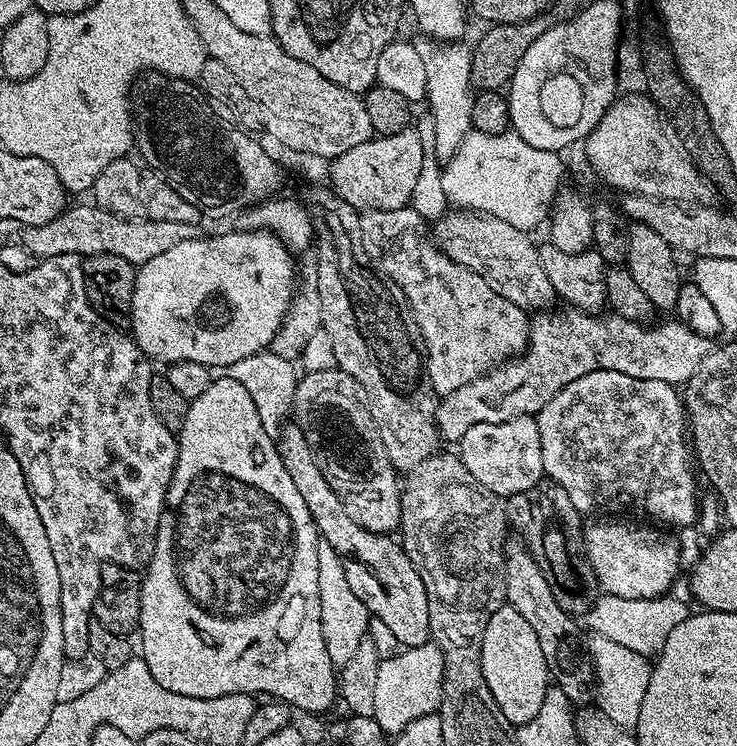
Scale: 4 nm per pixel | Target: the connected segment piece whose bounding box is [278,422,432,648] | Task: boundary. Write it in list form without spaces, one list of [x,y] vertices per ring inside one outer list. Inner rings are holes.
[[[295,423],[283,425],[278,436],[278,447],[282,466],[286,466],[286,474],[290,474],[298,494],[302,494],[302,502],[306,502],[306,510],[310,510],[310,518],[320,539],[334,546],[334,554],[338,554],[342,570],[346,570],[346,579],[350,581],[354,594],[362,598],[369,617],[382,619],[404,648],[429,643],[432,631],[426,586],[422,586],[422,578],[418,578],[418,570],[405,554],[403,543],[396,541],[395,544],[391,535],[358,526],[358,522],[346,514],[338,494],[334,494],[330,482],[326,482],[324,471],[318,466],[308,439]]]

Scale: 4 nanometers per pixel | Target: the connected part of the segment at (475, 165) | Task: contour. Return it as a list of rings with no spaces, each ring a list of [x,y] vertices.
[[[475,130],[468,133],[468,137],[458,146],[454,158],[448,160],[442,168],[441,180],[442,190],[448,199],[449,205],[460,210],[469,212],[482,212],[486,216],[502,218],[502,222],[510,222],[510,226],[521,227],[520,204],[528,208],[549,207],[554,193],[561,187],[560,175],[564,172],[564,164],[561,153],[550,150],[538,150],[530,146],[520,136],[505,134],[495,136],[494,134],[482,134]]]

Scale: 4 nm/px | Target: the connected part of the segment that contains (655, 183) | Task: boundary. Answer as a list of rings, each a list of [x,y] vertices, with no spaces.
[[[647,94],[624,96],[612,101],[606,114],[583,141],[592,168],[620,194],[652,196],[655,200],[692,202],[706,189],[706,181],[684,153],[660,107]]]

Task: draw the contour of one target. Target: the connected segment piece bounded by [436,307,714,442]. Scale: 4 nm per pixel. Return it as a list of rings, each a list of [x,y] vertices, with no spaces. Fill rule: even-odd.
[[[574,307],[564,310],[568,312],[556,311],[540,310],[531,317],[528,346],[519,356],[497,363],[491,372],[474,378],[474,382],[466,382],[466,386],[458,386],[458,390],[437,403],[436,428],[445,441],[459,442],[462,434],[470,430],[470,426],[478,426],[482,422],[506,422],[519,416],[535,417],[542,406],[546,406],[546,402],[558,394],[558,390],[570,386],[570,382],[582,378],[582,374],[594,374],[594,370],[614,370],[618,374],[630,374],[630,378],[683,386],[694,374],[694,370],[698,370],[698,362],[702,362],[702,358],[706,358],[706,354],[714,347],[709,337],[690,330],[675,318],[668,318],[665,324],[653,323],[645,327],[643,323],[628,321],[615,314],[579,312]]]

